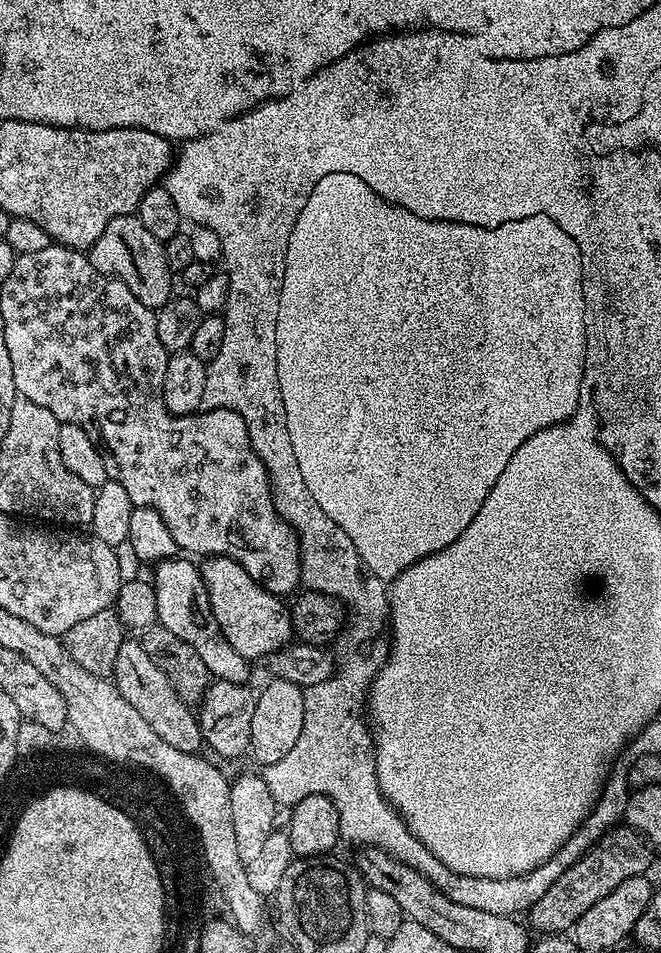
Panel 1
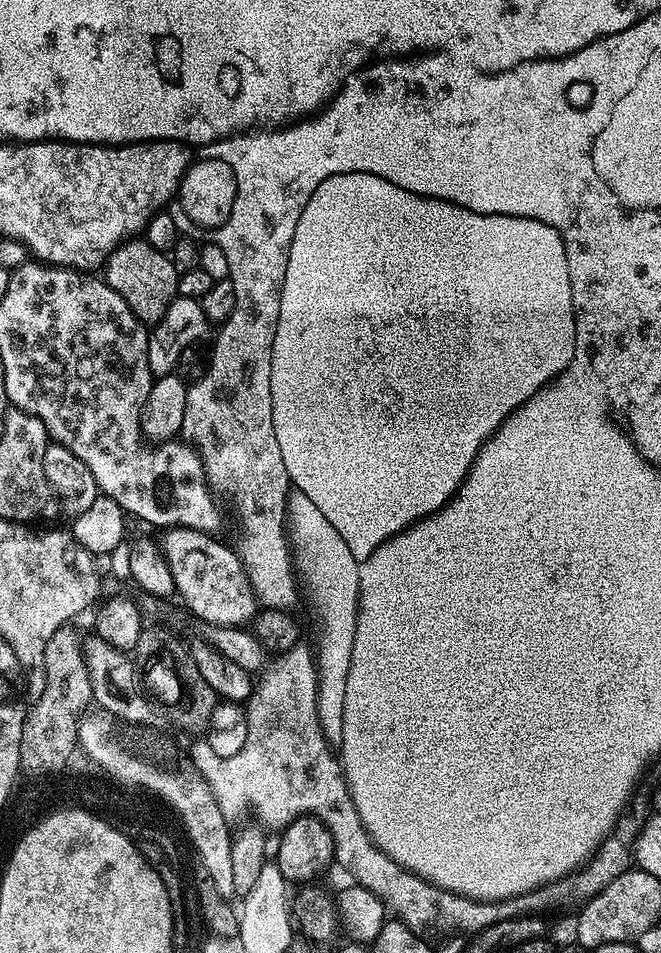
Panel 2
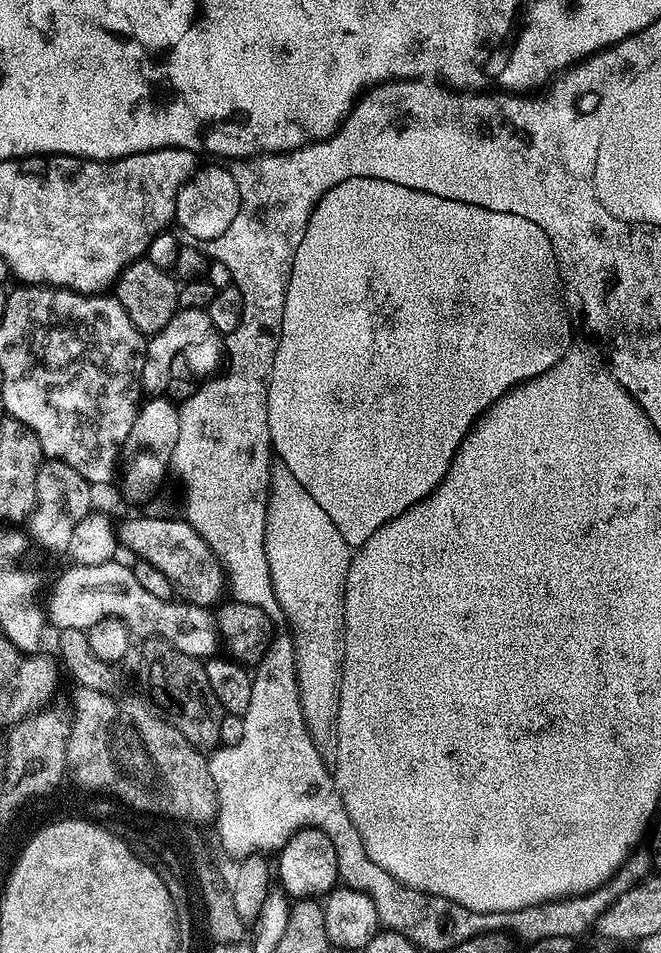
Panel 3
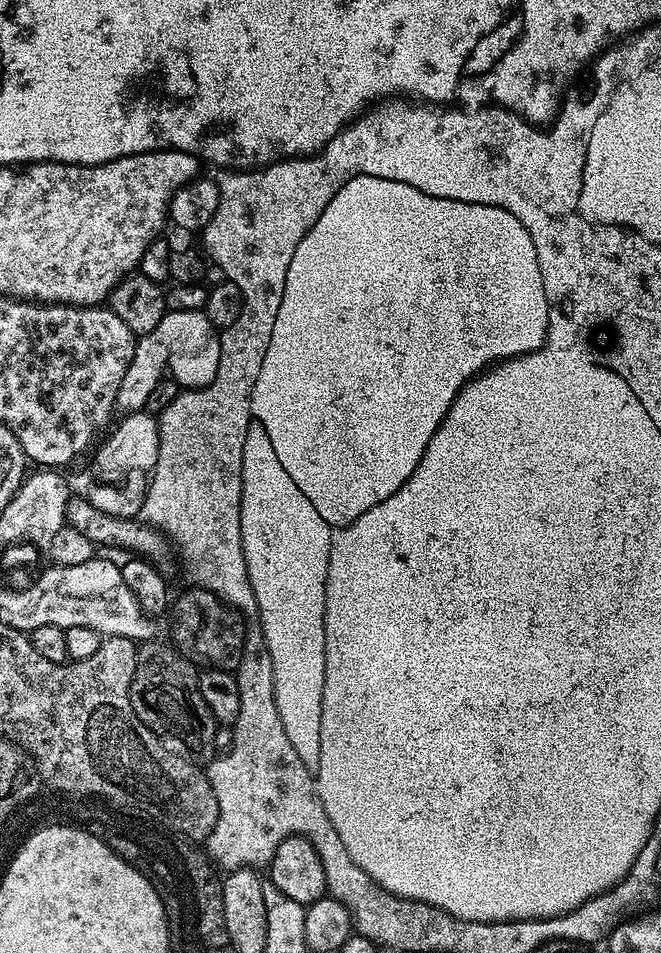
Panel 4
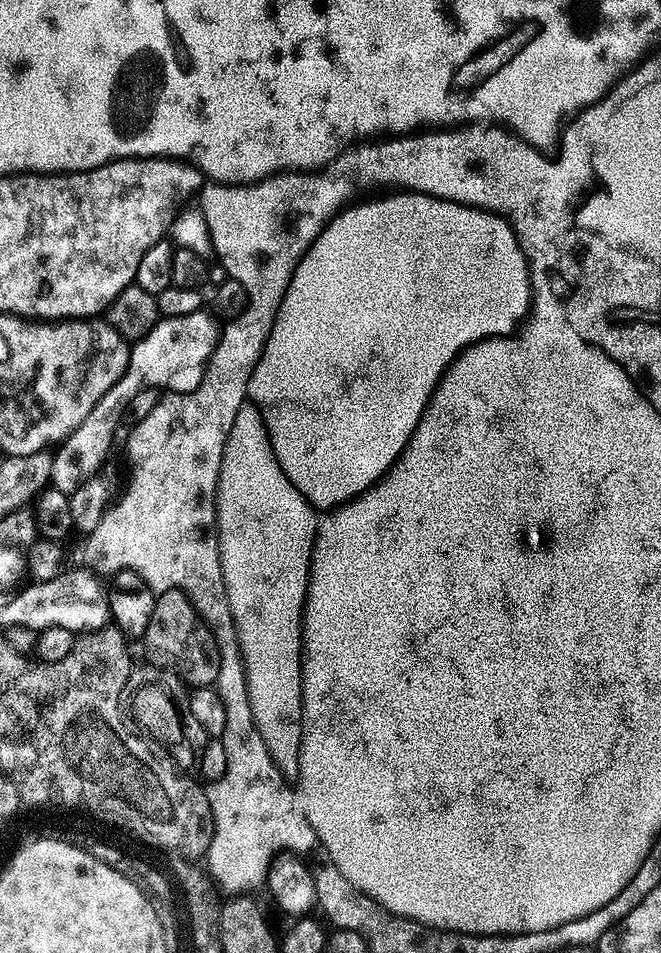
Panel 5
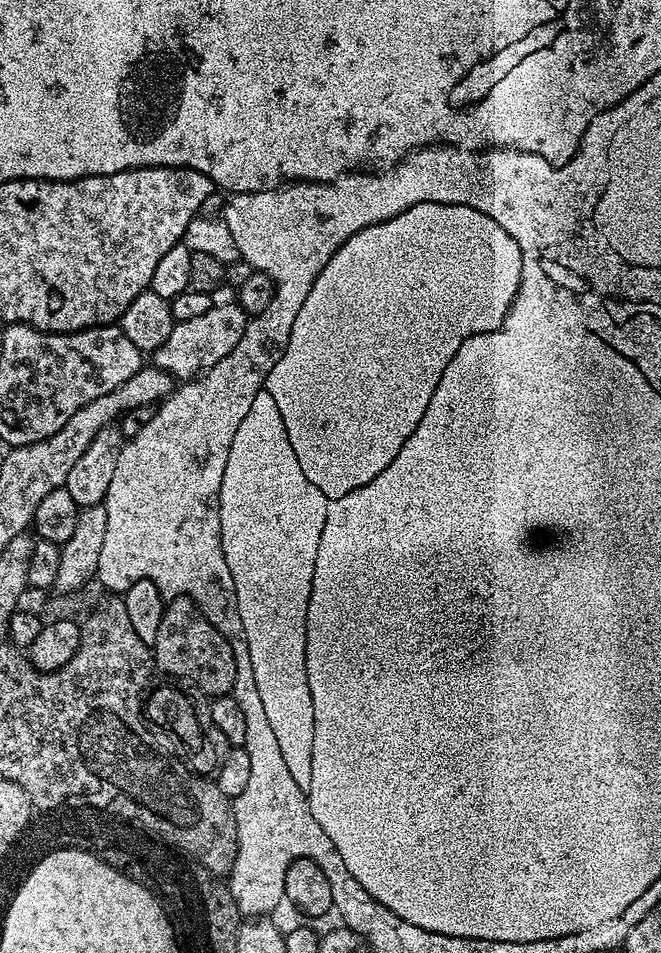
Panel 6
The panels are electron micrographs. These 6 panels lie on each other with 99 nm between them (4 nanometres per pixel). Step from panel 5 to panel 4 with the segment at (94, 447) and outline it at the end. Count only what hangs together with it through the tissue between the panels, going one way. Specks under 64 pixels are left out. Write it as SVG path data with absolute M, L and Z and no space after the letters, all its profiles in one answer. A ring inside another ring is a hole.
M202 310L165 311L162 322L154 326L144 336L139 337L130 366L126 366L126 378L116 391L116 408L121 413L141 411L152 396L152 391L164 376L164 367L172 356L180 356L180 380L185 389L204 388L218 374L220 365L220 332L212 325L210 318Z

